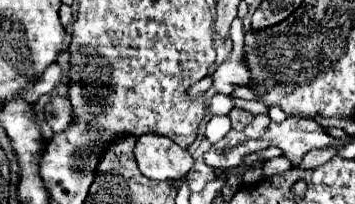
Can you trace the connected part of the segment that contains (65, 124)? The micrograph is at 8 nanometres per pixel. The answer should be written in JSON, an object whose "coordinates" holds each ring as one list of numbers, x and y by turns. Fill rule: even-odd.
{"coordinates":[[53,98,51,102,45,104,45,116,51,116,49,118,49,126,53,128,53,132,63,132,71,126,71,104,69,100,65,98]]}

